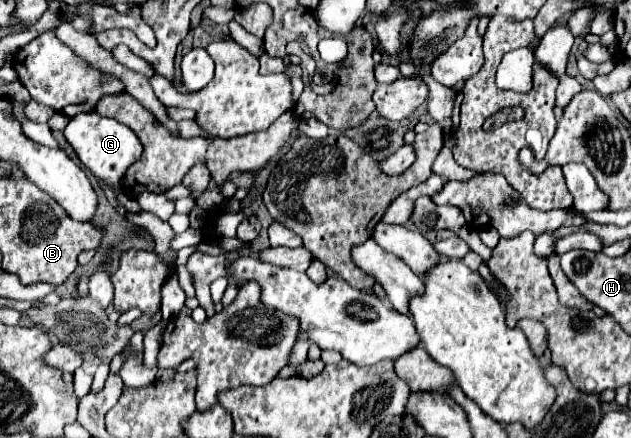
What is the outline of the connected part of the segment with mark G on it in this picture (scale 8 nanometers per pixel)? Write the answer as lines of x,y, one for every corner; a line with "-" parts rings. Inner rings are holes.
96,111
78,113
76,117
70,117
70,121
64,129
64,137
72,145
72,149
80,157
80,161
94,173
94,177
98,177
100,181
114,185
114,187
122,187
122,179
124,179
128,167
134,165
142,157
142,151
144,151
140,139
134,135
134,131
130,127
118,123
116,119
102,117

